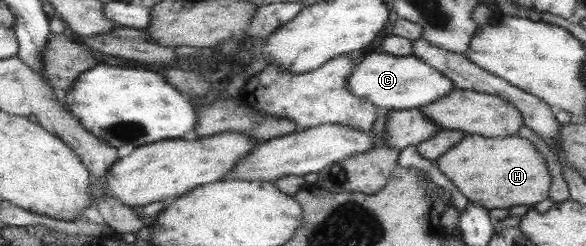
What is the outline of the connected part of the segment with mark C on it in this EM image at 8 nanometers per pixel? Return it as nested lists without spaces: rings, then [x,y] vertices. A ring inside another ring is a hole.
[[[369,53],[357,58],[348,77],[349,92],[372,102],[378,110],[404,110],[432,104],[453,89],[452,81],[415,56],[397,57],[386,53]]]

